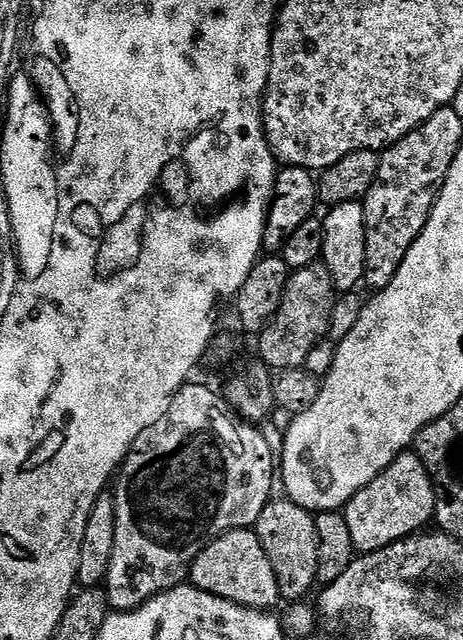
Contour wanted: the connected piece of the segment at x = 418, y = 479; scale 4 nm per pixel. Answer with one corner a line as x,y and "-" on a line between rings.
417,451
401,452
368,486
347,502
344,515
352,533
355,553
375,552
413,536
434,520
438,492

